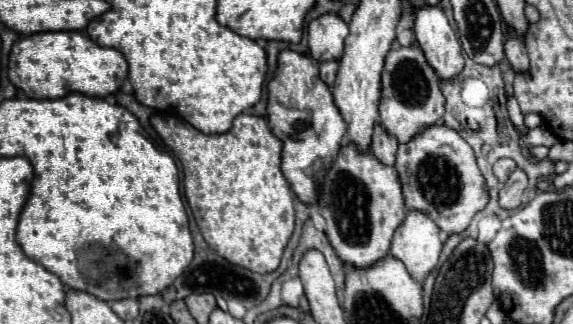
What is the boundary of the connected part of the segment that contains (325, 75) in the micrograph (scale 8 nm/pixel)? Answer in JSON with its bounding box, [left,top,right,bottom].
[320,62,338,86]

